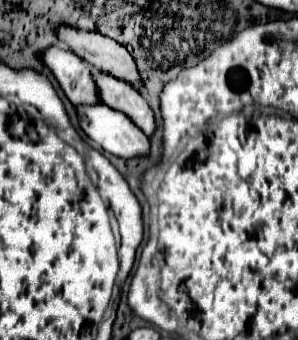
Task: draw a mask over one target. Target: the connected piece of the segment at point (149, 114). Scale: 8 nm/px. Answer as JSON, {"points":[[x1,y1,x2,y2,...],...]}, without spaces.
{"points":[[101,71,93,73,93,81,97,85,101,103,125,113,145,135,153,133,153,129,155,129,153,111,131,83,125,83,121,79,111,77,109,73,101,73]]}

